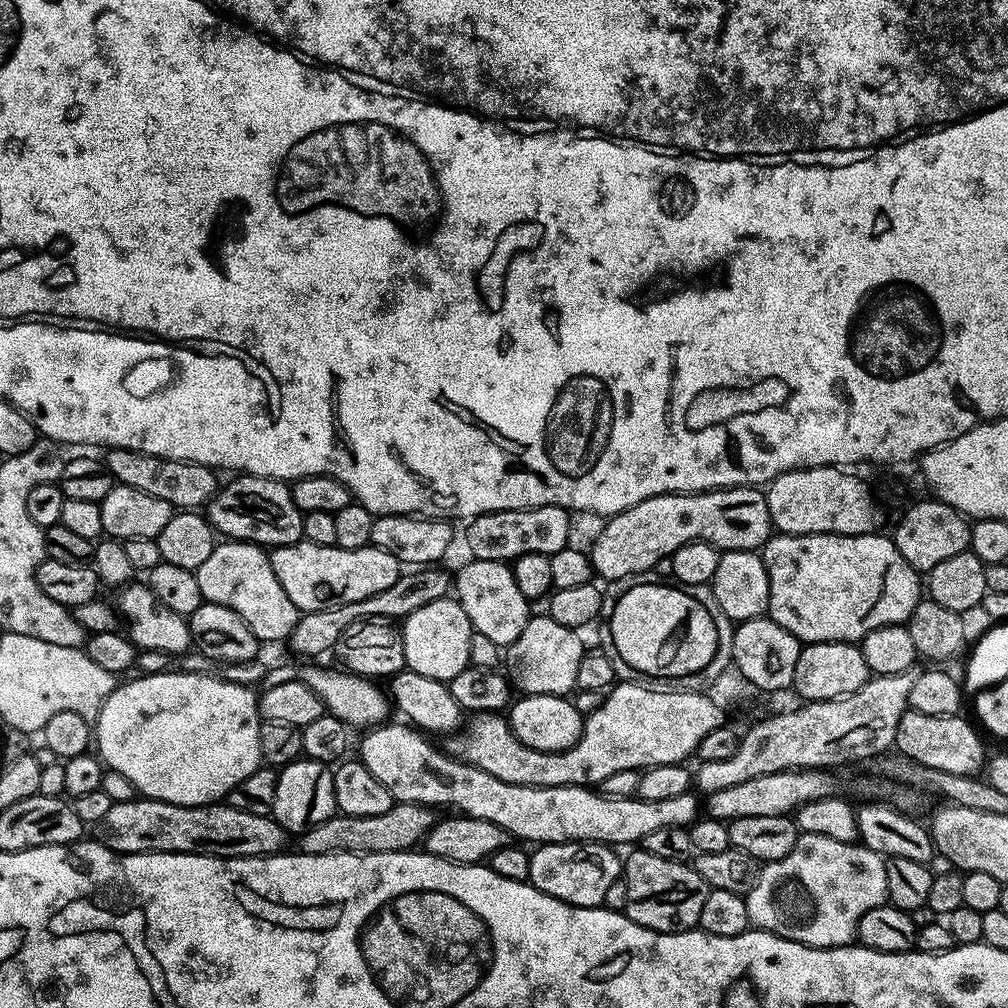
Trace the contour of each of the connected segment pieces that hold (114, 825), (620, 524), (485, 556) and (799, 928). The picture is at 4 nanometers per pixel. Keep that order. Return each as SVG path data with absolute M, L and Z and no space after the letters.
M137 798L135 800L127 800L126 802L118 802L112 804L110 810L105 814L100 823L94 828L95 839L105 844L110 850L121 852L122 854L142 854L143 852L189 852L190 854L198 854L199 856L275 856L283 853L284 848L290 839L289 833L271 816L263 816L262 814L246 814L246 810L238 810L231 808L227 802L217 802L214 804L199 804L198 806L178 806L170 802L162 802L161 800L150 800L147 798Z
M756 486L742 488L717 488L710 492L671 492L665 496L646 498L638 506L619 512L605 523L602 534L590 549L592 571L604 580L624 580L627 576L636 576L639 572L648 572L659 565L662 558L671 556L678 546L701 540L713 544L717 550L733 552L746 550L754 552L763 549L764 543L774 535L765 493Z
M538 506L482 514L467 521L466 529L475 559L511 562L522 554L542 554L550 558L558 550L567 548L570 524L569 509L562 506Z
M809 832L800 833L796 847L786 854L786 858L769 860L761 867L758 882L746 897L752 924L761 932L772 932L811 948L843 948L851 945L856 940L862 914L881 907L888 899L885 857L865 848L860 842L847 844Z

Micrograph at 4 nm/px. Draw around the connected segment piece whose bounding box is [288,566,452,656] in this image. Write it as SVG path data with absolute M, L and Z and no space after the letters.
M430 566L409 572L412 573L403 573L399 580L394 582L393 586L390 586L387 590L382 590L380 594L372 595L370 598L360 599L354 603L346 603L338 608L328 608L326 611L305 613L289 636L288 646L291 646L296 653L302 656L320 656L327 651L328 653L333 651L342 631L358 620L372 619L374 617L402 620L410 613L413 613L414 610L447 597L452 586L452 578L445 569Z

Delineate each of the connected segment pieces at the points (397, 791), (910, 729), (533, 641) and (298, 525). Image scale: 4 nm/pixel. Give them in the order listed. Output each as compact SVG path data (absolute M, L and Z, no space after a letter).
M407 722L390 723L369 727L363 733L358 759L386 790L390 790L393 801L427 804L440 810L448 808L444 810L486 818L486 822L498 822L509 837L532 846L569 842L636 846L654 830L663 830L666 826L688 828L702 812L701 797L692 790L677 794L675 798L646 802L637 795L630 798L606 796L592 786L531 788L502 782L502 778L494 778L494 774L486 774L486 770L467 764L455 755L447 756L428 741L431 739L421 729Z
M911 710L904 712L902 722L898 722L895 751L899 755L909 756L922 766L930 766L930 770L946 770L950 774L963 776L977 775L986 764L984 744L980 741L979 734L972 729L973 721L963 720L962 717L960 714L943 716Z
M533 615L529 618L522 634L518 634L514 643L506 648L506 675L513 689L528 698L567 697L576 688L578 662L582 662L586 655L586 647L580 641L580 636L577 629L562 626L562 622L554 622L550 615Z
M237 475L208 501L206 515L213 529L228 540L242 540L261 546L279 546L296 544L304 539L304 513L298 510L292 497L292 489L283 480Z

